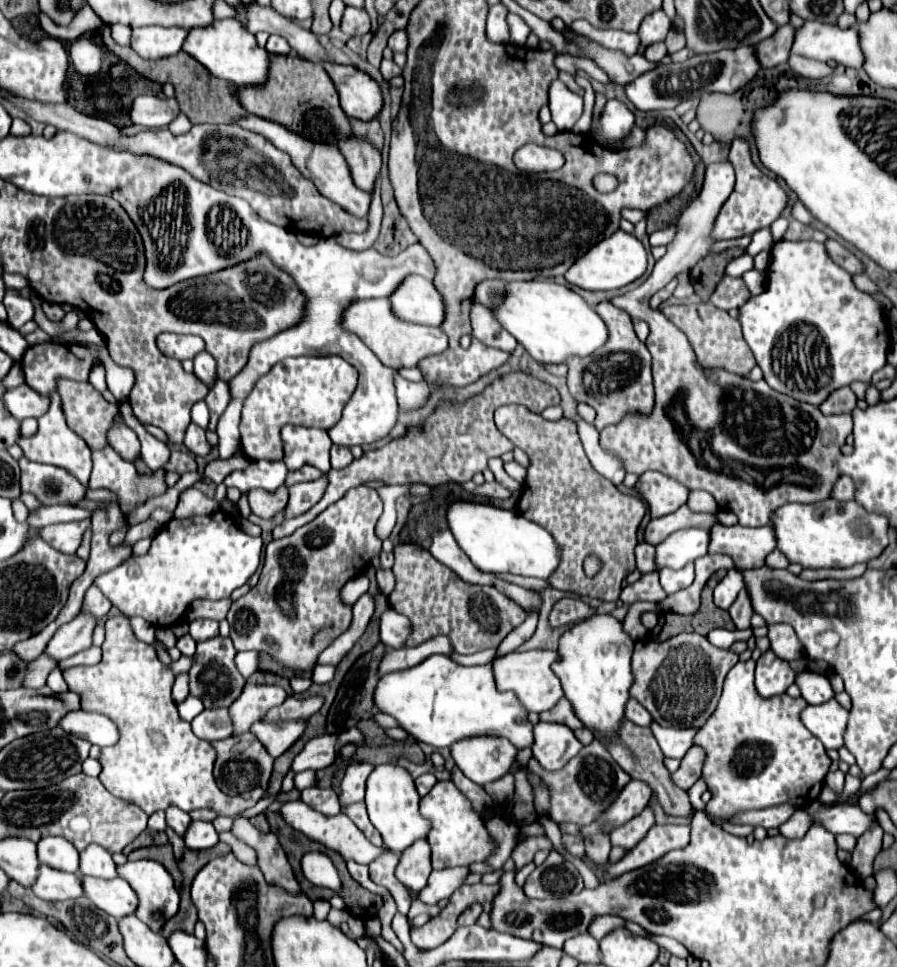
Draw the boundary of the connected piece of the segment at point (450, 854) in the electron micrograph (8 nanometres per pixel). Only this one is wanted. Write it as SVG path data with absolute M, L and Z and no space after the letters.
M437 781L437 785L421 799L419 813L431 821L429 829L429 845L431 845L431 865L433 869L445 869L455 865L471 865L475 861L485 861L493 851L493 841L481 821L481 817L473 811L471 801L451 783Z

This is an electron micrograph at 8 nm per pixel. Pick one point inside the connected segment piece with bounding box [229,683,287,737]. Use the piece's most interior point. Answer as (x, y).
(255, 701)

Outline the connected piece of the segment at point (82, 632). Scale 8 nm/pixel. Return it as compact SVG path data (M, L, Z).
M81 611L73 621L65 623L57 629L57 633L49 641L45 653L55 657L57 661L63 661L67 657L73 657L79 651L89 649L93 645L95 625L97 625L97 619L91 613Z

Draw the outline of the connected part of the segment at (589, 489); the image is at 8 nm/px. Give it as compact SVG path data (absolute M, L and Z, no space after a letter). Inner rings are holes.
M503 405L495 411L495 423L497 429L531 459L517 511L547 529L561 549L561 565L553 571L549 583L561 591L617 601L621 581L635 569L633 549L637 545L637 527L645 515L645 503L639 497L623 495L589 465L577 427L567 417L545 421L523 405ZM587 555L601 559L601 573L591 579L585 577L583 571Z

